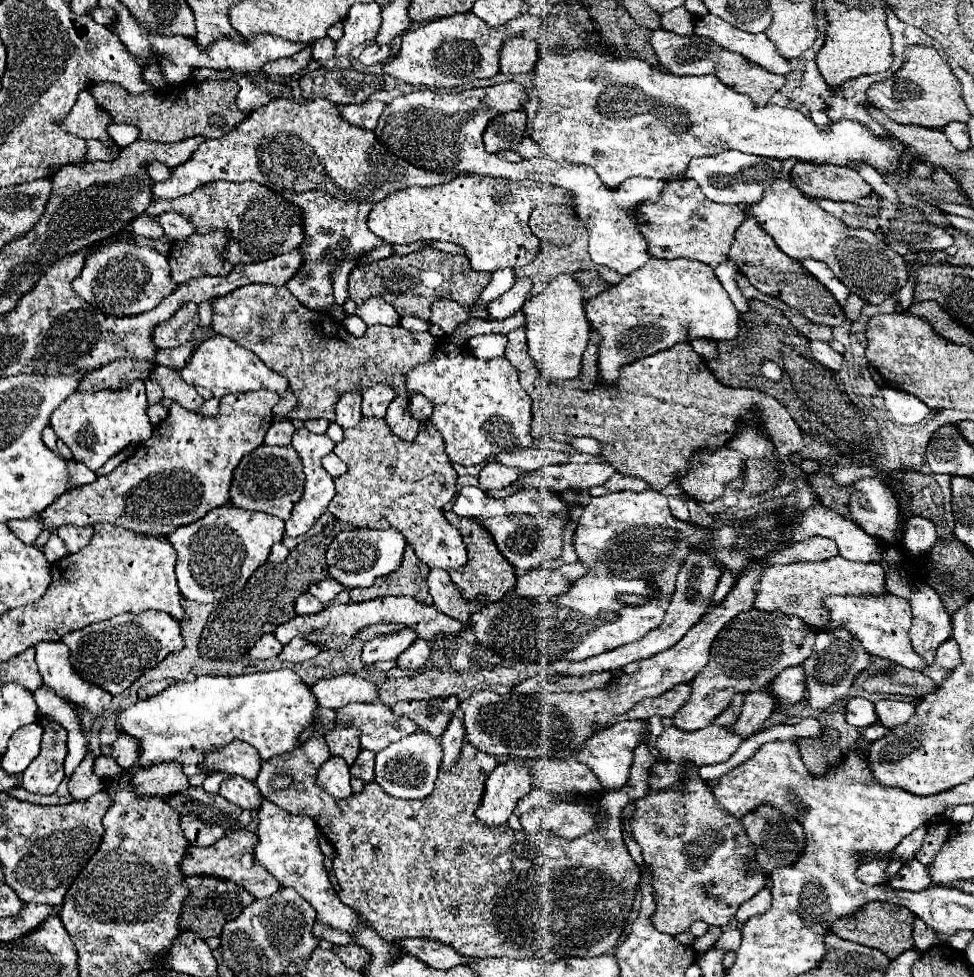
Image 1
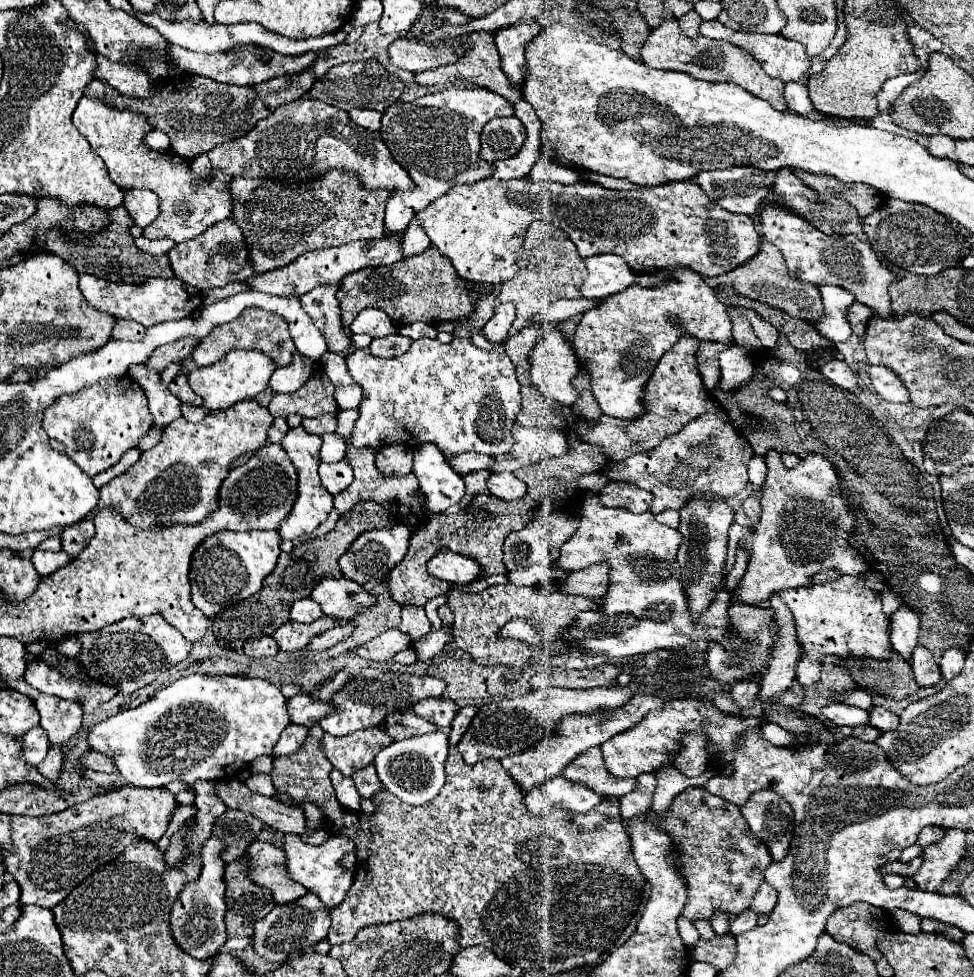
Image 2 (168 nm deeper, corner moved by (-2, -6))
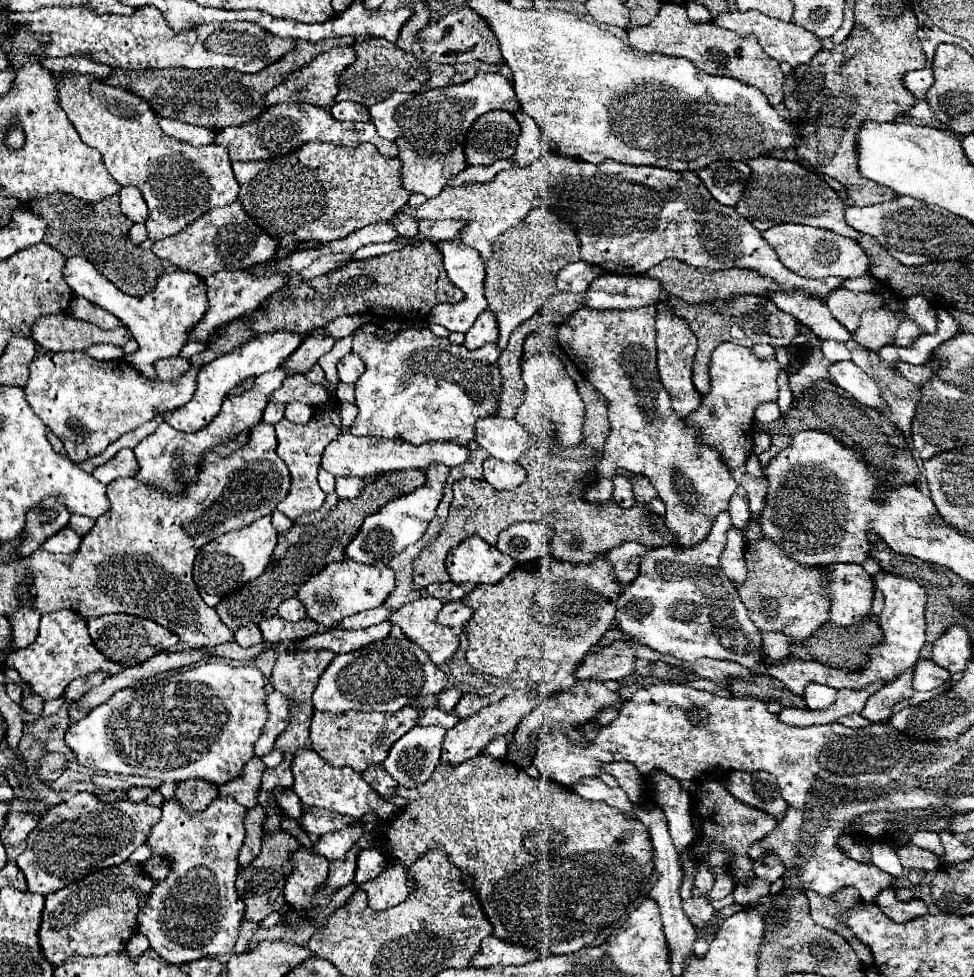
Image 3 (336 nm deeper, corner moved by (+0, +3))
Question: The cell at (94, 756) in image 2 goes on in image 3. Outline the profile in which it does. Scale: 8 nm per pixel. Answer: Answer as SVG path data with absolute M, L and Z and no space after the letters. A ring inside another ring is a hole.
M46 753L42 755L42 761L36 767L36 777L44 785L52 785L64 771L66 759L60 753Z

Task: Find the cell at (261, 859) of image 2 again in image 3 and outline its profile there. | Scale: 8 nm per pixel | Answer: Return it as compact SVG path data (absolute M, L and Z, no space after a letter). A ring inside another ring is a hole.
M300 849L292 853L294 873L286 881L286 903L300 909L310 909L314 893L324 885L328 877L328 861L312 851Z

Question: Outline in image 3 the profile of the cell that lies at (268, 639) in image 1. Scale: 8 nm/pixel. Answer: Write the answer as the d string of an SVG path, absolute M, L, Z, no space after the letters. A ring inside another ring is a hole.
M248 623L244 627L238 627L234 631L234 639L240 647L252 647L252 645L258 645L258 643L264 643L262 639L262 633L258 629L256 623Z

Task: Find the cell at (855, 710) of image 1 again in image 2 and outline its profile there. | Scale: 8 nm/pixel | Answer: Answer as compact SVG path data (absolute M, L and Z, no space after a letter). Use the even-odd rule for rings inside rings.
M830 704L822 708L822 716L828 718L836 726L866 726L868 724L868 712L856 706L846 706L846 704Z

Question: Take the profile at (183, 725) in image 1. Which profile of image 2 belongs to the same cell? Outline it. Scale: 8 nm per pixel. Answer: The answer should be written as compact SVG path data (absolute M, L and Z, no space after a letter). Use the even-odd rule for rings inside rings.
M190 674L168 688L158 690L148 702L126 708L94 726L88 734L88 744L114 760L120 776L128 786L156 788L174 780L192 784L194 780L230 780L258 756L270 756L282 730L290 724L286 710L288 698L282 694L280 684L266 678L240 678L240 676L206 676Z

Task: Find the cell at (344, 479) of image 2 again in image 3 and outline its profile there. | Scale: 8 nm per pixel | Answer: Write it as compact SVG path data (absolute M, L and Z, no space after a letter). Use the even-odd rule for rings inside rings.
M342 431L336 439L332 439L322 455L322 469L326 469L334 477L366 477L386 471L402 471L402 469L426 469L428 465L442 463L446 467L462 465L468 459L468 449L456 443L432 441L424 445L412 445L406 441L384 441L382 437L356 437L348 431Z

